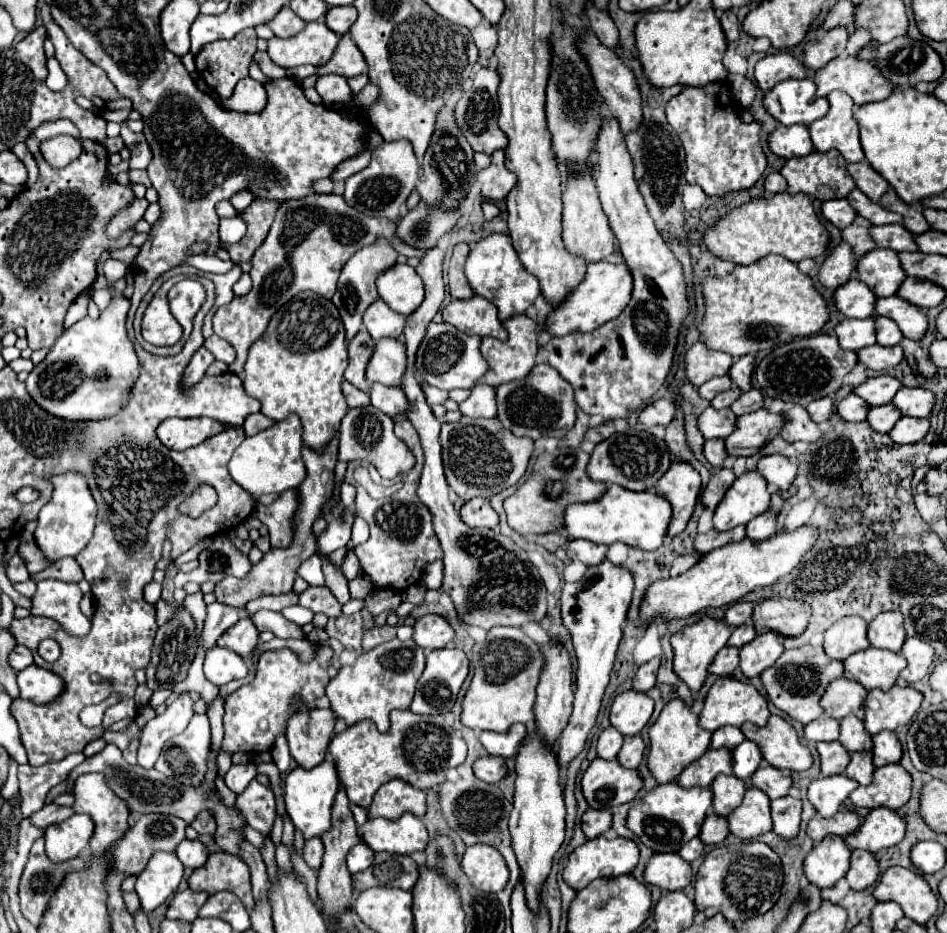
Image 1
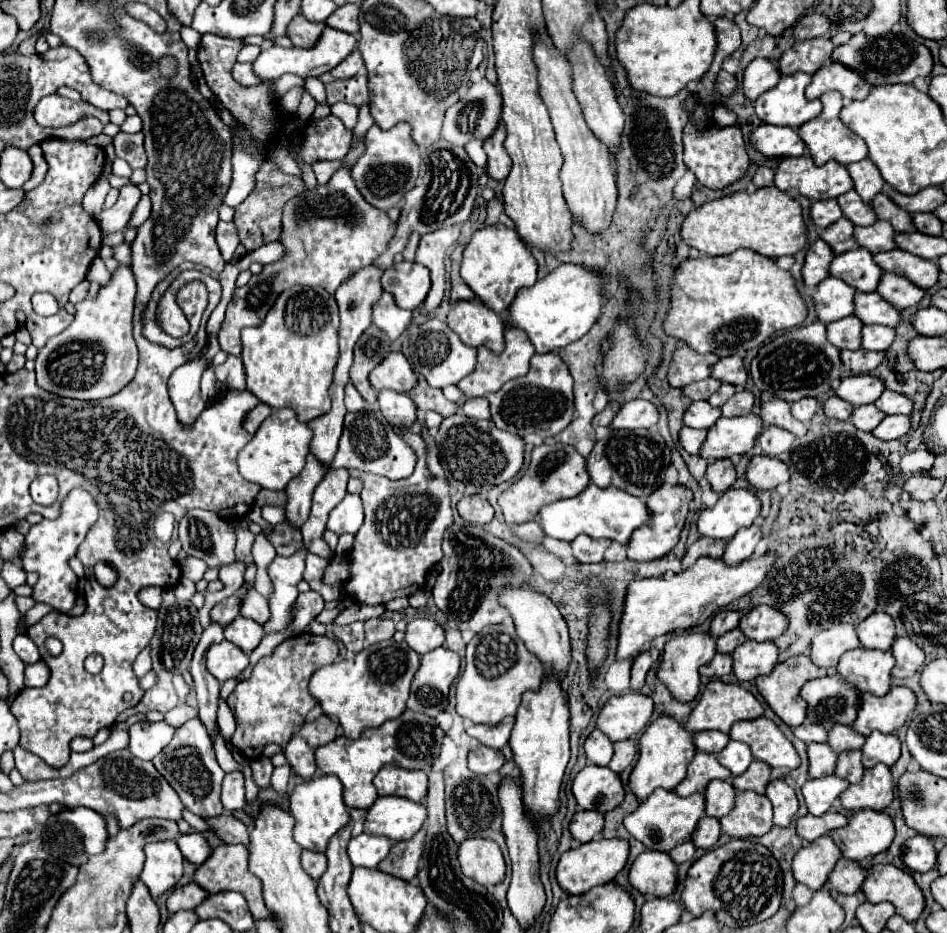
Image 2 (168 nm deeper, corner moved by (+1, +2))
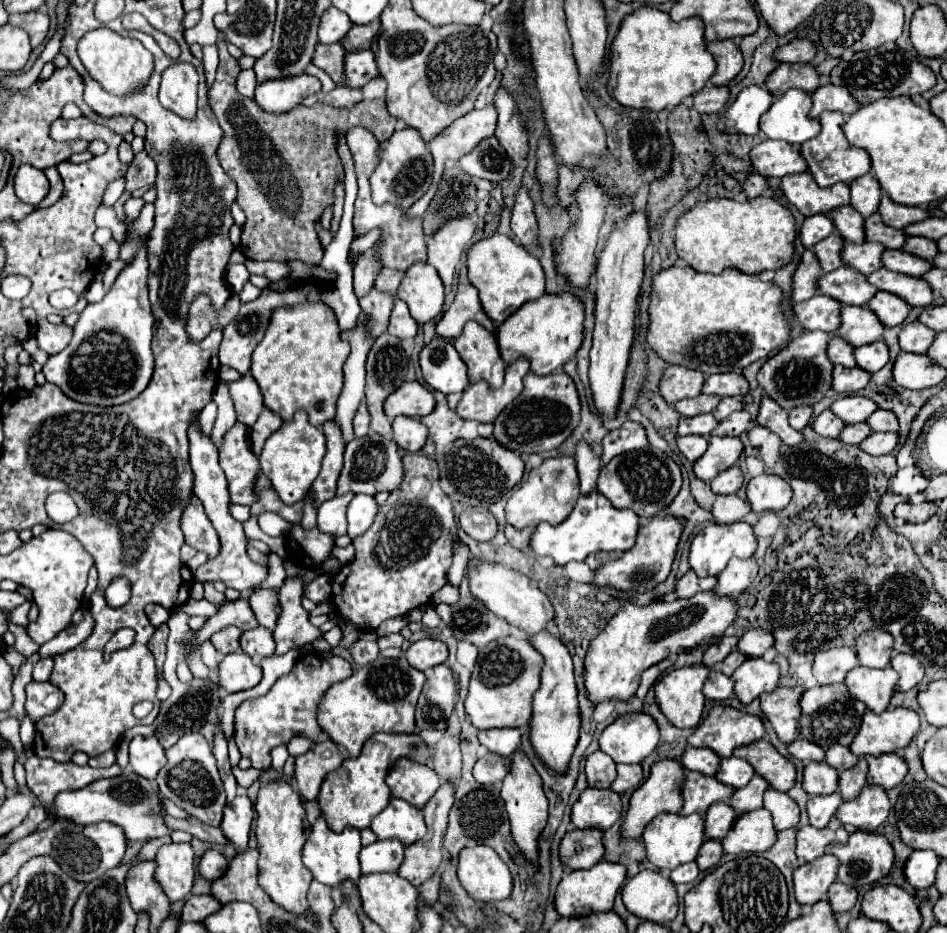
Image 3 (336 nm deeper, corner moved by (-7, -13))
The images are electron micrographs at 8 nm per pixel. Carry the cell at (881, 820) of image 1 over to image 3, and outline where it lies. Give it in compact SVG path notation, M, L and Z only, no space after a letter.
M862 830L850 834L846 844L832 844L828 852L842 862L838 880L854 888L876 884L894 864L894 848L890 848L886 836Z

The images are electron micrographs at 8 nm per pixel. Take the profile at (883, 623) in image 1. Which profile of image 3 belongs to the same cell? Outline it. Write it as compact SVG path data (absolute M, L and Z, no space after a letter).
M886 630L862 632L856 640L856 654L862 666L886 668L894 656L894 638Z

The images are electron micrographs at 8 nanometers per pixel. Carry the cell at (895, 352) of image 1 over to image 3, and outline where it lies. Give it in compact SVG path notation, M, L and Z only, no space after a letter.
M836 364L834 366L834 390L836 392L860 392L868 386L872 374L862 368L846 368Z

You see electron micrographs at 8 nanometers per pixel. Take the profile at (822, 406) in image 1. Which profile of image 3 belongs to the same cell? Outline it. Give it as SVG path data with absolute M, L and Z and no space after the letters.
M798 406L790 410L790 426L796 430L804 430L812 422L812 408L810 406Z

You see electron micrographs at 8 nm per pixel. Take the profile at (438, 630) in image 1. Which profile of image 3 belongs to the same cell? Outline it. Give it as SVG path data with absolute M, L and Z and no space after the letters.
M424 638L424 640L414 642L406 650L406 658L408 658L410 666L424 672L424 670L430 670L430 668L434 668L438 664L444 664L448 660L448 648L440 640Z

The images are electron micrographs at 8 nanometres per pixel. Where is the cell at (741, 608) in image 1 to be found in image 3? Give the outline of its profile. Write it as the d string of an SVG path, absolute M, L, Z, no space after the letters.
M722 636L720 640L716 640L716 642L704 652L702 664L714 666L716 662L722 662L732 650L736 650L736 642L738 642L736 636Z

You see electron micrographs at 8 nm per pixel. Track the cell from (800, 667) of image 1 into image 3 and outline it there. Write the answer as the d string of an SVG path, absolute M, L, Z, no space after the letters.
M794 686L794 688L776 688L774 692L760 696L760 706L766 718L772 722L778 738L786 744L794 742L800 736L798 720L802 716L802 710L798 708L798 698L802 696L806 688Z

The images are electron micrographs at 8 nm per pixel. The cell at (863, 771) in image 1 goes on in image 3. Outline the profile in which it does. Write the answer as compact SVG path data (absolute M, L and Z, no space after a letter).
M860 758L854 768L842 772L838 780L838 792L842 794L842 798L854 800L866 786L866 776L868 776L868 764L864 758Z

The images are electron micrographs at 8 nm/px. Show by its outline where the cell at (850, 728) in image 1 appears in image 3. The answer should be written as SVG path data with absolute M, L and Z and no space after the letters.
M832 744L828 750L826 750L826 762L830 766L834 766L838 772L844 772L848 768L852 768L858 758L850 752L848 746L842 746L842 744Z

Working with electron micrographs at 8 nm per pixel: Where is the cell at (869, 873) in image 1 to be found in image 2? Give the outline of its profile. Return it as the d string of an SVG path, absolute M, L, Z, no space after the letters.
M840 857L838 863L834 865L834 869L828 875L828 883L838 893L856 893L862 885L864 877L866 877L864 869L858 863L846 861L844 857Z

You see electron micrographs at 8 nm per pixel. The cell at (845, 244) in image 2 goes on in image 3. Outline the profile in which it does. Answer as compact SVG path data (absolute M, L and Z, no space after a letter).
M832 234L832 236L820 240L820 242L814 246L814 252L816 252L816 256L820 258L820 266L822 266L824 272L832 272L832 270L844 266L842 248L844 248L844 240L842 240L842 236L838 236L838 234Z

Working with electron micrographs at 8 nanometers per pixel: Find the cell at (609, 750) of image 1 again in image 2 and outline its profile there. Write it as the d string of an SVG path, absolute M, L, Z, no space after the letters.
M594 729L588 739L584 741L584 753L590 765L598 765L598 767L606 767L612 759L612 741L598 729Z

